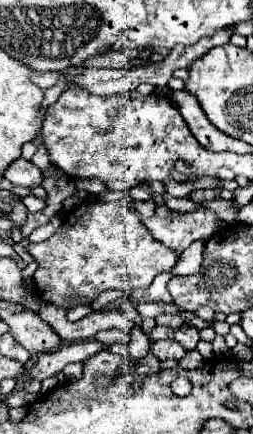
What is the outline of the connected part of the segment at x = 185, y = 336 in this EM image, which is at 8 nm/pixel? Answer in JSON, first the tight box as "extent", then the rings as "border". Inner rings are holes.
{"extent":[175,324,199,350],"border":[[[183,324],[175,330],[175,340],[181,342],[185,346],[185,350],[195,350],[195,346],[199,342],[199,330],[189,324]]]}

